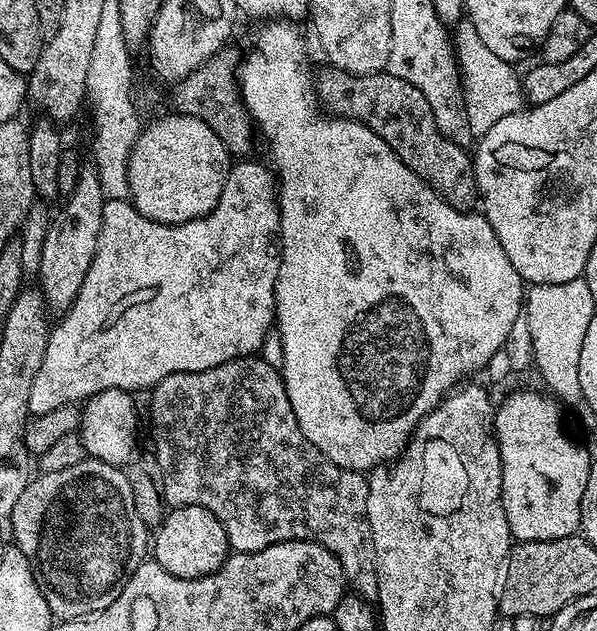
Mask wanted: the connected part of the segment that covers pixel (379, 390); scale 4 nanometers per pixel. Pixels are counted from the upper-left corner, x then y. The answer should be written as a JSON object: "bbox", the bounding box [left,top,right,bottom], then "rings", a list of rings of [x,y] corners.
{"bbox":[237,19,525,471],"rings":[[[271,19],[263,25],[255,33],[255,46],[247,53],[247,58],[242,58],[241,64],[237,69],[237,80],[239,83],[239,95],[243,99],[243,106],[246,107],[248,115],[252,122],[257,126],[258,132],[267,140],[267,157],[270,168],[273,170],[274,176],[277,178],[277,200],[279,203],[279,236],[281,238],[281,248],[279,251],[279,270],[277,271],[277,283],[275,284],[275,325],[277,326],[277,336],[281,347],[283,348],[283,363],[281,366],[281,376],[283,386],[287,392],[289,405],[293,407],[293,415],[297,419],[297,427],[301,427],[301,435],[305,435],[305,439],[309,439],[309,443],[313,443],[313,447],[317,447],[317,451],[321,451],[321,455],[325,455],[333,463],[337,463],[337,467],[345,467],[356,471],[370,471],[386,466],[388,463],[395,460],[403,454],[403,448],[411,442],[411,438],[415,435],[415,429],[421,423],[421,419],[431,409],[436,409],[439,402],[452,392],[464,379],[471,379],[475,372],[486,370],[487,364],[493,359],[506,343],[506,336],[513,329],[514,323],[524,312],[525,309],[525,282],[521,275],[517,275],[517,267],[513,267],[513,263],[509,263],[509,255],[505,255],[505,247],[501,247],[501,239],[497,239],[497,231],[493,231],[493,227],[479,211],[464,211],[449,207],[449,203],[445,203],[445,199],[441,199],[427,186],[424,181],[419,178],[409,167],[405,167],[405,163],[401,163],[401,159],[389,147],[389,143],[385,143],[385,139],[381,139],[373,131],[369,131],[369,127],[365,127],[359,121],[350,121],[344,117],[332,117],[321,108],[319,103],[319,95],[317,92],[317,81],[311,77],[311,65],[307,62],[307,45],[303,42],[303,37],[294,29],[292,22],[287,19]]]}

